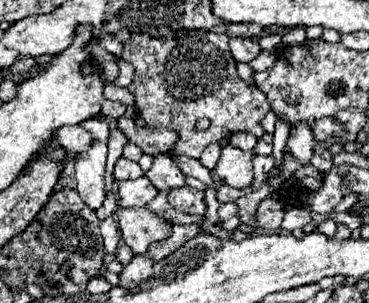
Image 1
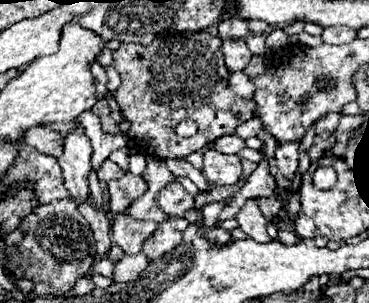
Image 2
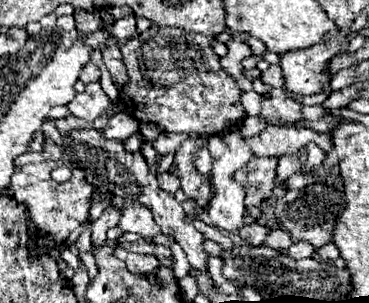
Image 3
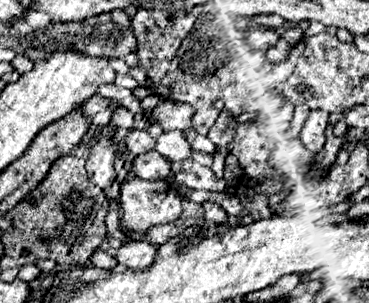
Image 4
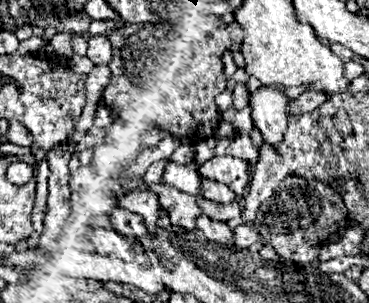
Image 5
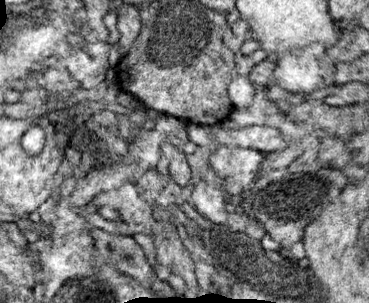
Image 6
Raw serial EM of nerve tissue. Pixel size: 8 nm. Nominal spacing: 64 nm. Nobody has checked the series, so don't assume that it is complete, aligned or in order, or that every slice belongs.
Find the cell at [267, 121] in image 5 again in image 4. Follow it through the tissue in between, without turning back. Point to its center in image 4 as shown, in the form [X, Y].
[98, 167]

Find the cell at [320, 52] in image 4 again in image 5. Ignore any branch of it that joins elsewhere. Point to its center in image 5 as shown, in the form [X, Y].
[41, 92]

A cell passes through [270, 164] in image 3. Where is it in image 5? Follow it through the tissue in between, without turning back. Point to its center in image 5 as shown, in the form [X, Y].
[232, 172]

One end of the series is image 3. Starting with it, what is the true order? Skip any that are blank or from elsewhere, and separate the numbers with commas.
3, 6, 5, 2, 1, 4

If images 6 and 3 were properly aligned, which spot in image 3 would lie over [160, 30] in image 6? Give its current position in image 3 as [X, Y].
[147, 58]

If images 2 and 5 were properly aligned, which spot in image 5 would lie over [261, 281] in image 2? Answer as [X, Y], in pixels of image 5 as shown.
[100, 267]

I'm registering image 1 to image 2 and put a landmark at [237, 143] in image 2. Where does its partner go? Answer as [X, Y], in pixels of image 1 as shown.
[250, 139]

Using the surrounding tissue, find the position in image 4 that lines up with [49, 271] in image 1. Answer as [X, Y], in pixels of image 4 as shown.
[52, 241]

